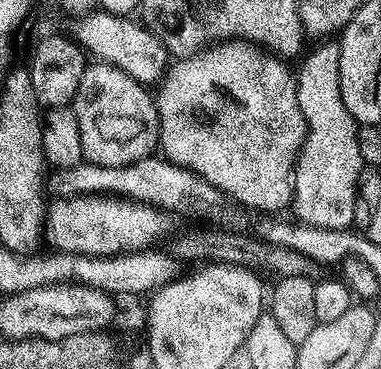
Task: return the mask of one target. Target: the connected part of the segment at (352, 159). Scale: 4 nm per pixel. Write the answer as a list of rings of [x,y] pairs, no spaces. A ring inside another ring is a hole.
[[[336,42],[317,44],[320,45],[299,61],[300,69],[297,67],[294,72],[298,106],[302,106],[308,133],[296,157],[290,208],[296,211],[295,219],[299,223],[315,228],[348,230],[356,218],[356,188],[365,163],[360,153],[357,122],[342,102],[340,45]]]

